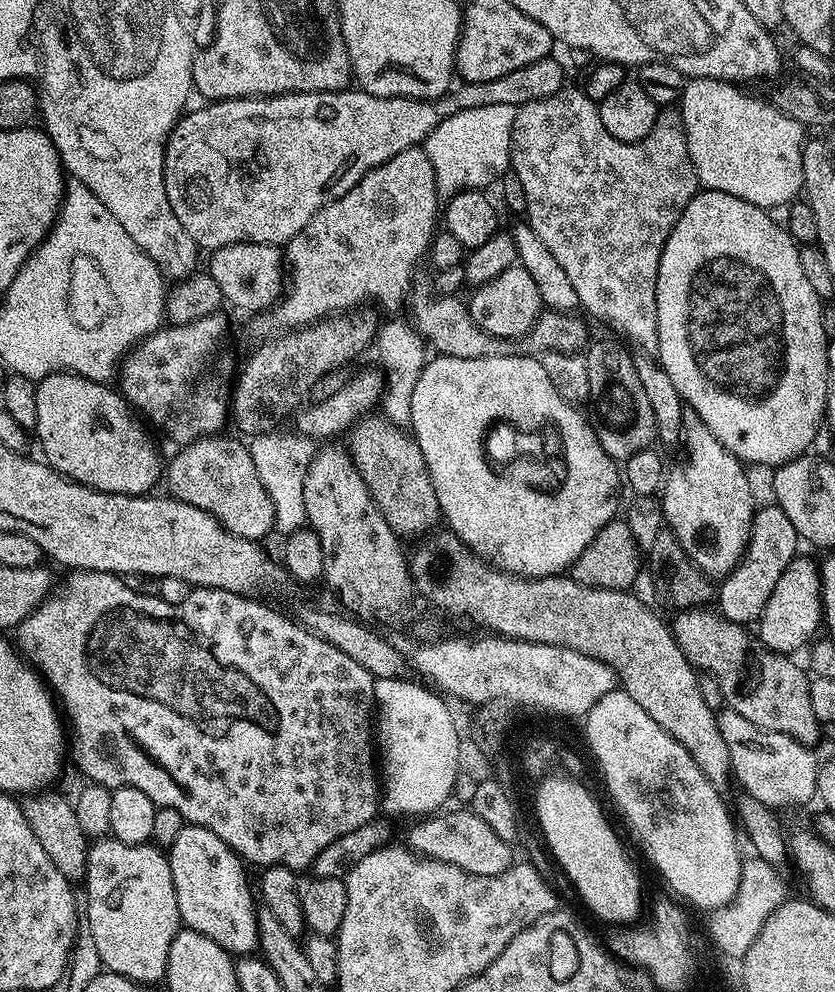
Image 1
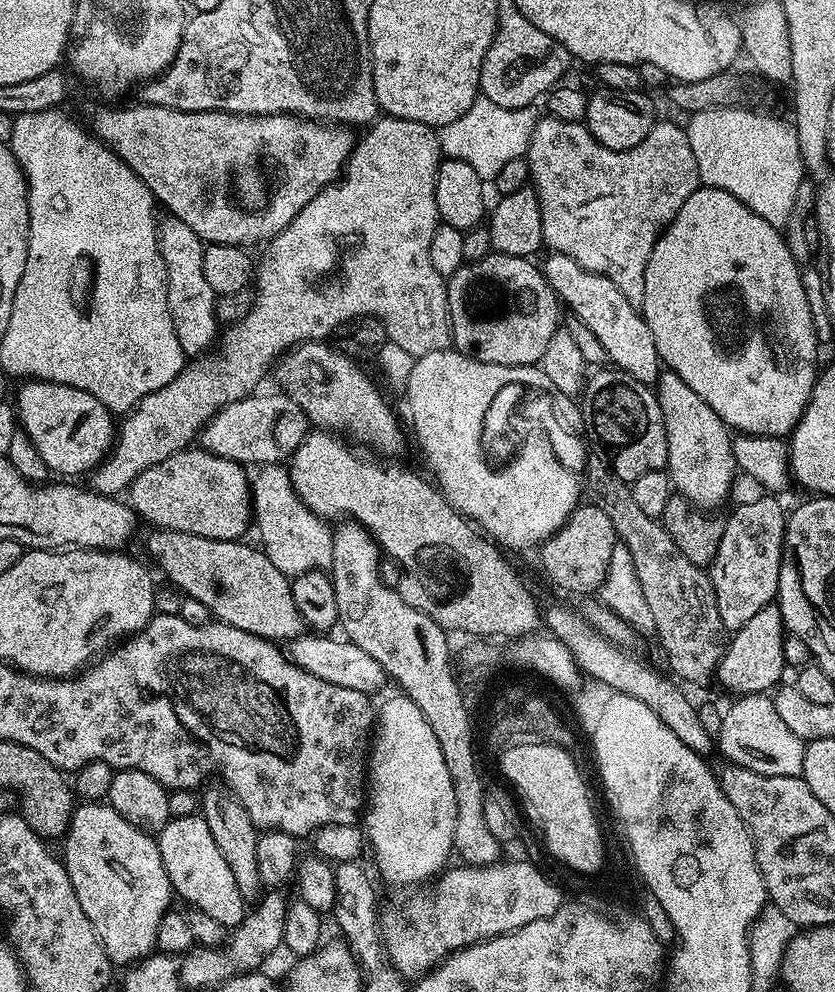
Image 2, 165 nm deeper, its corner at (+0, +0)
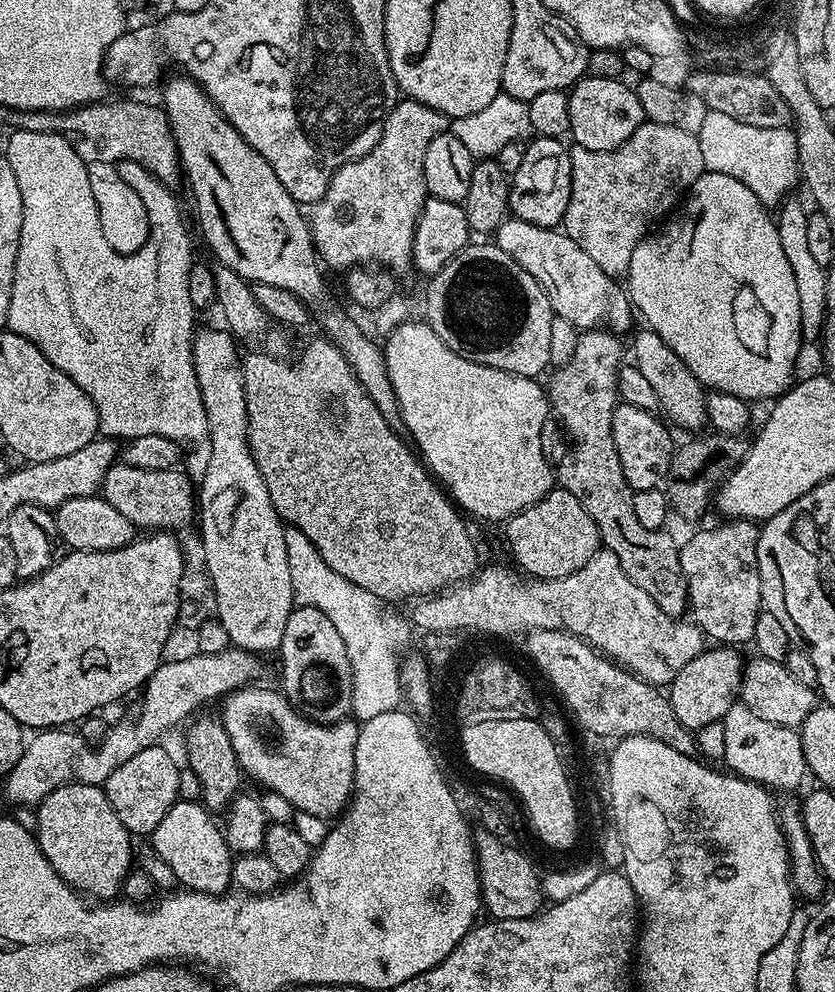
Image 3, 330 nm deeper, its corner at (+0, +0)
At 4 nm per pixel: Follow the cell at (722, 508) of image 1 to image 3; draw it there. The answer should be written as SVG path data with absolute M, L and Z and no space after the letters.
M637 331L631 337L633 340L632 348L630 344L630 356L636 359L633 360L634 367L642 370L642 375L650 381L650 386L654 386L654 394L658 394L660 412L669 421L672 419L680 428L703 429L700 427L705 427L706 424L704 414L706 389L704 385L698 382L698 378L694 378L694 374L690 374L690 370L686 370L686 362L682 362L682 358L678 358L678 354L674 354L674 350L670 350L670 346L666 346L666 342L662 342L662 338L658 338L656 332L643 331L640 333Z

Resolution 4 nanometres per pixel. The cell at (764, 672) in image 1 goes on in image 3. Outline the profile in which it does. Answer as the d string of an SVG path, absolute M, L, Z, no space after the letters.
M584 330L580 332L578 342L574 346L574 354L570 354L570 362L559 365L552 376L552 381L546 384L548 402L551 411L560 419L566 435L572 439L572 449L568 452L568 461L558 468L559 487L566 489L574 498L582 502L586 514L594 518L594 526L600 531L600 543L610 549L614 558L622 566L626 578L634 582L654 602L658 602L658 610L667 616L683 617L689 611L688 607L688 583L682 574L680 565L680 550L678 540L668 533L668 530L646 530L642 522L634 514L633 490L626 482L626 474L622 474L622 462L618 462L618 450L614 446L614 434L612 433L612 419L618 403L616 395L616 381L622 367L620 359L626 356L626 348L620 345L621 337L615 332L607 330Z

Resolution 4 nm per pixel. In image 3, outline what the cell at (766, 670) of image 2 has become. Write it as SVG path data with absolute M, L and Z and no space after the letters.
M712 646L697 654L690 662L686 662L682 670L678 670L666 695L676 721L683 728L695 730L702 726L710 726L710 722L715 720L723 721L730 706L737 703L740 683L744 680L745 661L740 660L736 652L739 651L732 646Z

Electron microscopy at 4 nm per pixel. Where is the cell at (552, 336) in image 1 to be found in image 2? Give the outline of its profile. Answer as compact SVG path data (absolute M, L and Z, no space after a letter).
M384 114L365 132L368 133L361 140L359 137L355 141L353 150L348 156L348 163L345 164L340 179L335 184L326 186L314 198L310 198L310 202L306 202L306 206L302 206L302 210L296 215L294 222L290 222L290 226L286 226L286 230L278 233L273 240L267 241L265 248L268 249L265 250L264 257L258 260L258 271L254 276L254 299L250 314L246 314L246 318L242 318L237 324L229 324L223 329L222 335L218 340L218 347L215 351L185 363L184 369L178 374L178 378L174 378L174 382L170 382L166 386L162 386L158 390L154 390L136 401L135 408L131 409L121 419L125 420L121 424L119 421L118 431L114 436L114 447L112 451L90 473L90 479L92 479L90 481L90 487L92 491L98 493L100 496L115 497L127 493L131 489L134 478L138 478L146 470L150 470L150 466L154 466L158 462L170 458L174 453L182 452L185 448L189 447L199 437L200 431L227 404L233 404L239 400L244 400L247 396L253 395L259 389L256 387L263 382L264 375L267 372L269 375L273 371L274 365L288 349L296 347L297 344L307 344L310 340L327 341L329 339L328 335L335 328L340 328L343 324L345 326L351 325L353 321L356 321L360 317L373 316L376 319L380 319L382 326L385 327L388 340L393 344L402 346L402 350L407 350L411 356L419 358L426 354L446 352L452 348L452 323L450 322L450 314L448 313L448 285L445 276L438 274L438 270L434 270L434 262L430 262L430 241L434 238L434 230L440 227L442 223L438 214L438 202L434 198L434 186L436 185L438 170L442 163L442 153L440 151L437 129L426 126L422 122L410 122L406 118Z

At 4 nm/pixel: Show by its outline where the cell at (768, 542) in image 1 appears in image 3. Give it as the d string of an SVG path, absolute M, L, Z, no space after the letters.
M729 519L720 523L724 524L704 528L679 545L682 574L688 583L690 616L709 641L720 646L748 646L754 638L754 622L762 611L756 553L760 528L750 520Z

